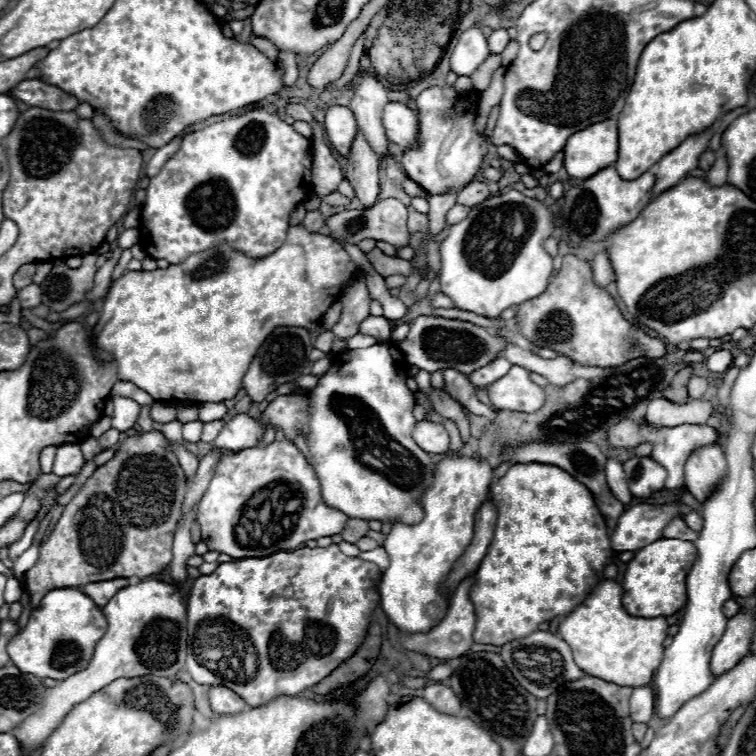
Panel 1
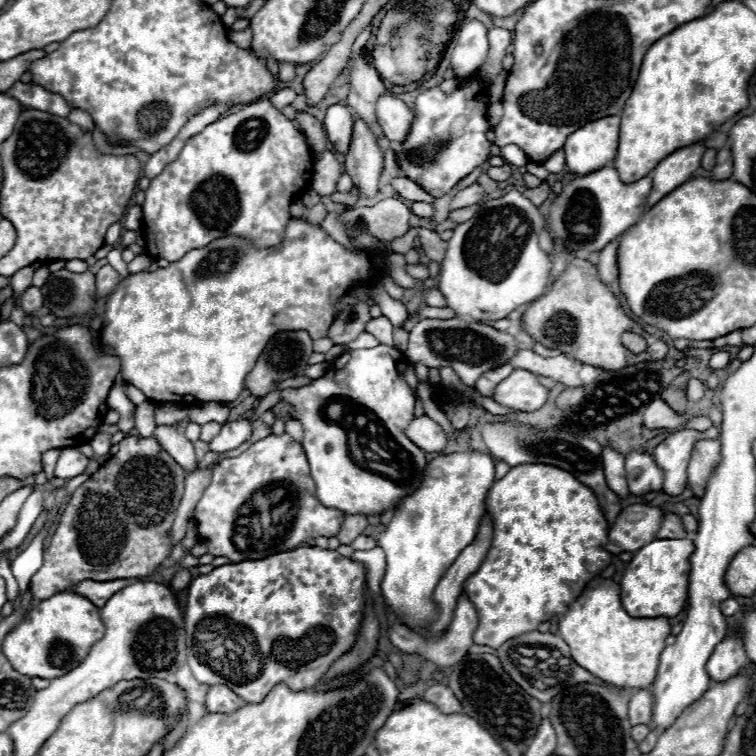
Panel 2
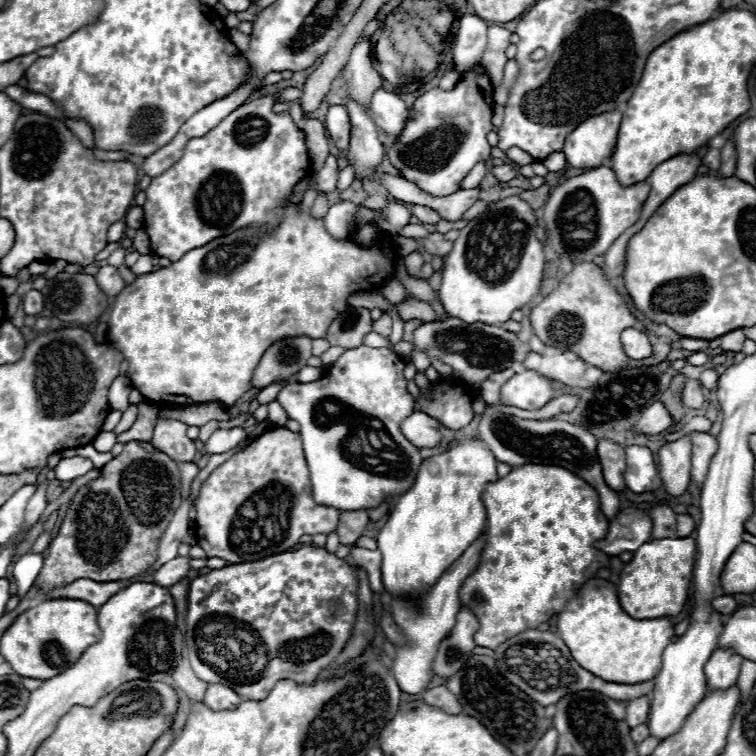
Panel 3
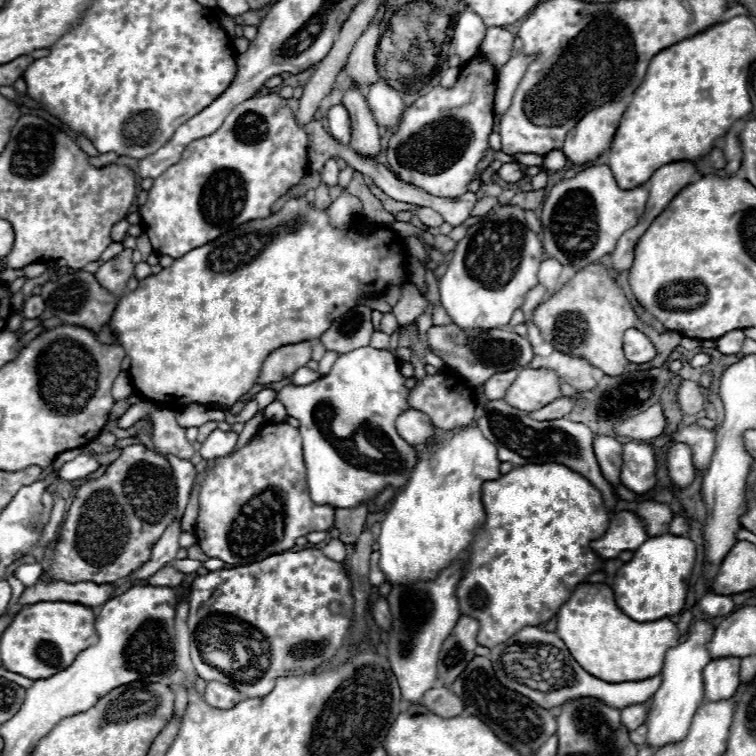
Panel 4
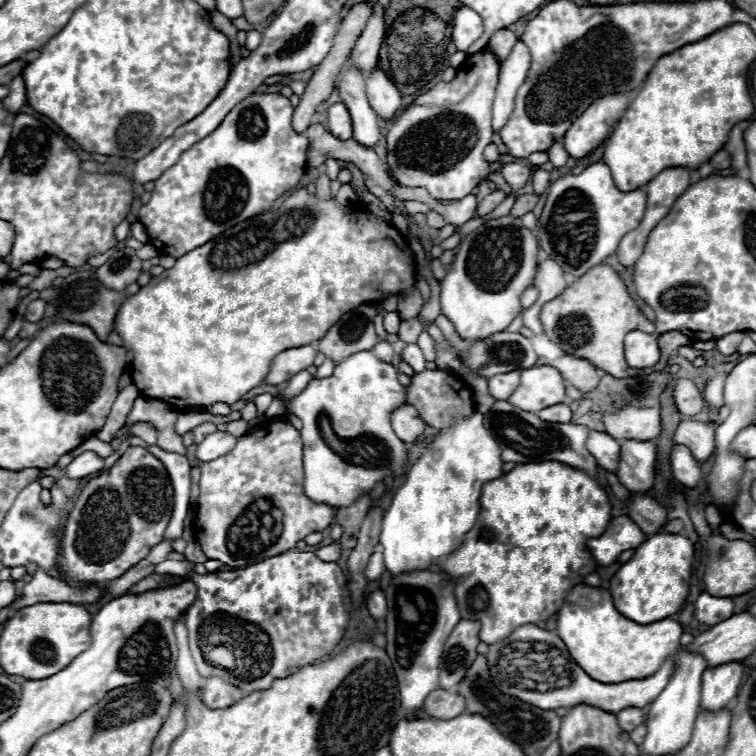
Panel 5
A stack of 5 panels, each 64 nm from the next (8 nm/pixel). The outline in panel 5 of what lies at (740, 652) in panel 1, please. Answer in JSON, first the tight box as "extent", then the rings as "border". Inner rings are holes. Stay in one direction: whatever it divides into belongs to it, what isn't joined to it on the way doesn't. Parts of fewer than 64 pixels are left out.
{"extent":[700,662,744,712],"border":[[[732,662],[732,664],[706,670],[702,678],[700,710],[720,712],[728,708],[738,694],[742,676],[744,676],[744,666],[740,662]]]}

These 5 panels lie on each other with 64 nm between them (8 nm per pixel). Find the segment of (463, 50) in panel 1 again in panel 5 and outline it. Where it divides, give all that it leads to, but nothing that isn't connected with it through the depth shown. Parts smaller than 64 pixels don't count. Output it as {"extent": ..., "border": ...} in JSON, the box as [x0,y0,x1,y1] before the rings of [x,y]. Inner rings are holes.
{"extent":[452,6,484,50],"border":[[[460,6],[452,16],[452,40],[456,42],[458,50],[468,50],[468,46],[480,38],[484,32],[482,18],[468,6]]]}

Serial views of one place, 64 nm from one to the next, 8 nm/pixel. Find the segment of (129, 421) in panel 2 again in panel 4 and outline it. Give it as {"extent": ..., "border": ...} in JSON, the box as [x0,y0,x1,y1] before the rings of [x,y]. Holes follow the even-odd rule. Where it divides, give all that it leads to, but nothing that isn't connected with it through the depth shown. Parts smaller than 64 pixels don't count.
{"extent":[112,372,134,400],"border":[[[122,372],[122,374],[116,378],[114,386],[112,386],[112,396],[114,396],[114,400],[120,400],[120,398],[126,398],[126,396],[130,396],[132,392],[134,392],[132,380],[130,380],[128,372]]]}

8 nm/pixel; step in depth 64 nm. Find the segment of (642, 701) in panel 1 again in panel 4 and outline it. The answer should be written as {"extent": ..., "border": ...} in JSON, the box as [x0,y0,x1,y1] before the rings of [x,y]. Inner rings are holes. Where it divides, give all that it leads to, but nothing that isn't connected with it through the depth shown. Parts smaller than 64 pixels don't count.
{"extent":[620,704,648,730],"border":[[[634,704],[620,712],[620,722],[624,722],[628,730],[636,730],[640,724],[646,722],[646,714],[648,714],[648,708],[644,704]]]}

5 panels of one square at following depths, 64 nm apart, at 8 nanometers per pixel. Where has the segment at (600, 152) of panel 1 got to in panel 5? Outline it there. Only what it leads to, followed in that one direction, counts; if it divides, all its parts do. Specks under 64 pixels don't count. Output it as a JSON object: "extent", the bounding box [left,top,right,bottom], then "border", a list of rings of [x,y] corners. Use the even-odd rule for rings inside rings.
{"extent":[562,94,628,160],"border":[[[608,94],[596,98],[564,134],[562,142],[566,152],[578,160],[588,156],[608,138],[614,124],[628,108],[628,102],[628,94]]]}

